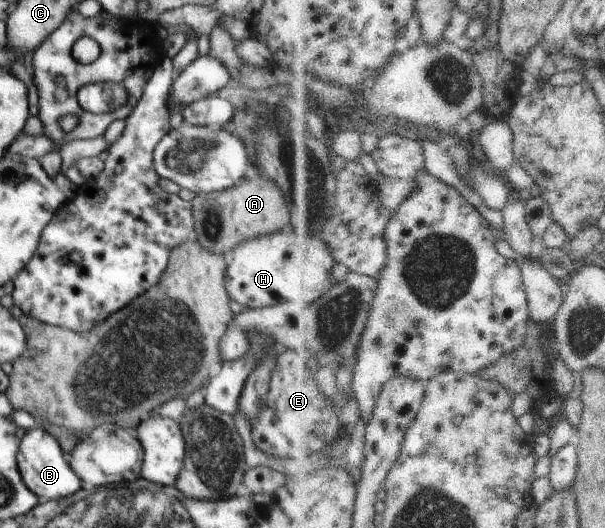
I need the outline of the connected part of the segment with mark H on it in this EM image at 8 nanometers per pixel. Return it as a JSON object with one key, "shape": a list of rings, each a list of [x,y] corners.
{"shape":[[[289,226],[284,230],[271,233],[271,235],[259,235],[255,239],[247,239],[235,249],[224,254],[226,270],[226,289],[231,300],[249,307],[250,309],[275,306],[282,302],[290,302],[298,305],[313,305],[319,301],[325,293],[330,293],[336,285],[334,283],[334,269],[338,265],[334,251],[327,246],[324,239],[313,234],[293,231]]]}

